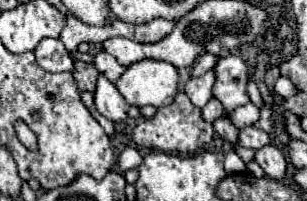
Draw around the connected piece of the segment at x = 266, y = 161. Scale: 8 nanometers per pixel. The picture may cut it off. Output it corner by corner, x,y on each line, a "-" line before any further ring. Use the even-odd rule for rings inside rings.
267,144
267,146
259,148
259,150
255,152
255,162
265,170
265,174
267,174
269,178
279,180
279,178
285,176
287,162
285,162
281,150
279,150
277,146
273,146
273,144

